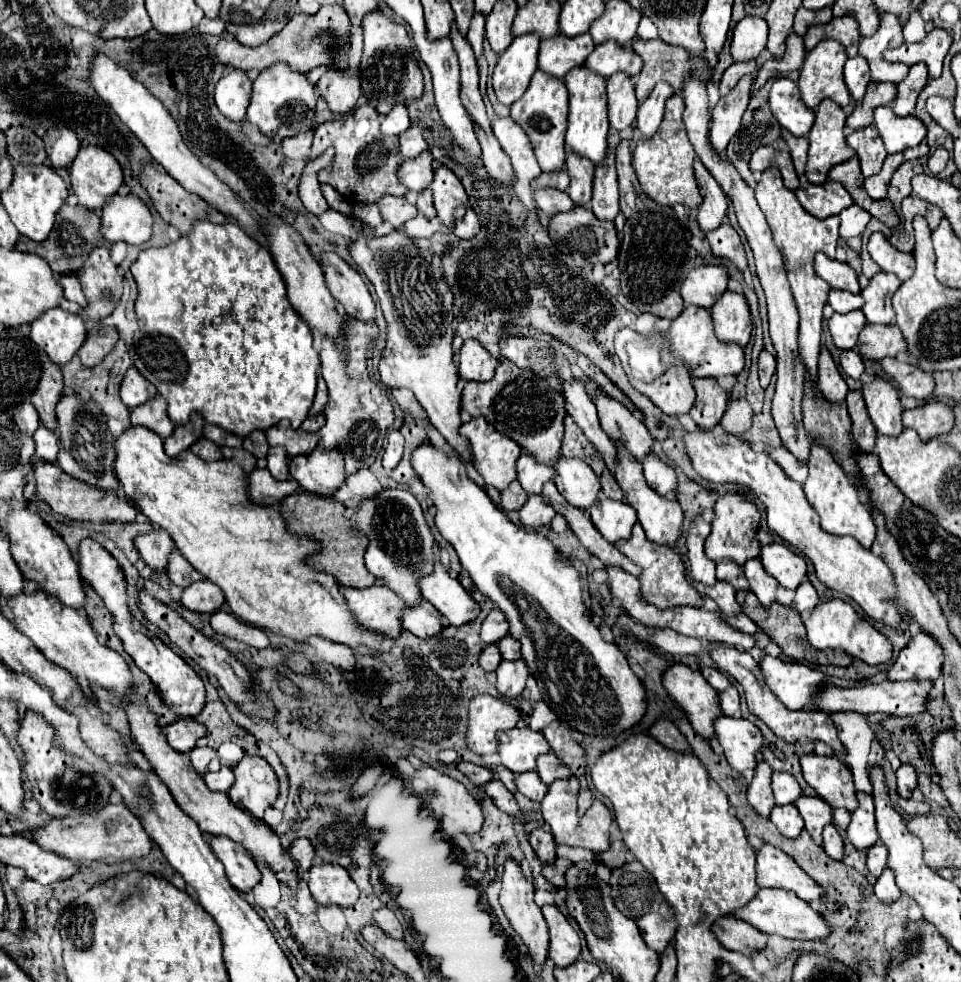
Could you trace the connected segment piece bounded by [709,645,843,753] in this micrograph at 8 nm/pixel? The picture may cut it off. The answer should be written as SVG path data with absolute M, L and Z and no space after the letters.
M715 645L715 647L709 649L709 657L717 665L717 669L721 669L723 673L735 677L743 685L749 711L755 717L759 717L777 737L781 737L785 741L799 741L799 739L817 741L819 739L819 741L825 741L827 745L831 745L831 749L835 753L843 751L843 745L837 739L837 729L831 723L831 717L827 713L823 713L823 711L789 711L787 707L783 707L783 703L779 703L779 699L775 699L775 695L767 687L761 671L759 671L759 663L749 653L737 651L735 647L727 647L727 645Z

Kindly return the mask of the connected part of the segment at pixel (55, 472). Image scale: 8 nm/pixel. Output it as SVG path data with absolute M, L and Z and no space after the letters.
M33 461L33 469L35 469L35 483L37 483L37 493L35 493L37 501L51 505L51 509L57 515L63 515L71 521L91 521L91 523L99 523L99 521L123 521L123 523L127 523L127 521L133 521L137 515L137 509L131 503L121 501L117 495L105 493L105 491L91 487L87 483L81 483L81 481L65 475L59 467L55 467L51 463Z

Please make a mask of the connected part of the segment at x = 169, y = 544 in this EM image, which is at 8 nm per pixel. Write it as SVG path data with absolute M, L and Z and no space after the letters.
M153 531L149 535L139 535L135 539L135 545L143 561L157 573L163 573L167 569L167 559L175 549L173 539L169 537L167 531Z

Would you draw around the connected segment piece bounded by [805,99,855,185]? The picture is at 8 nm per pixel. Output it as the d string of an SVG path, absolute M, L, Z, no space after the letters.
M831 99L821 101L815 109L815 125L809 131L809 159L805 167L805 177L809 183L825 183L831 167L845 163L855 155L855 151L851 151L845 143L843 127L843 109Z

